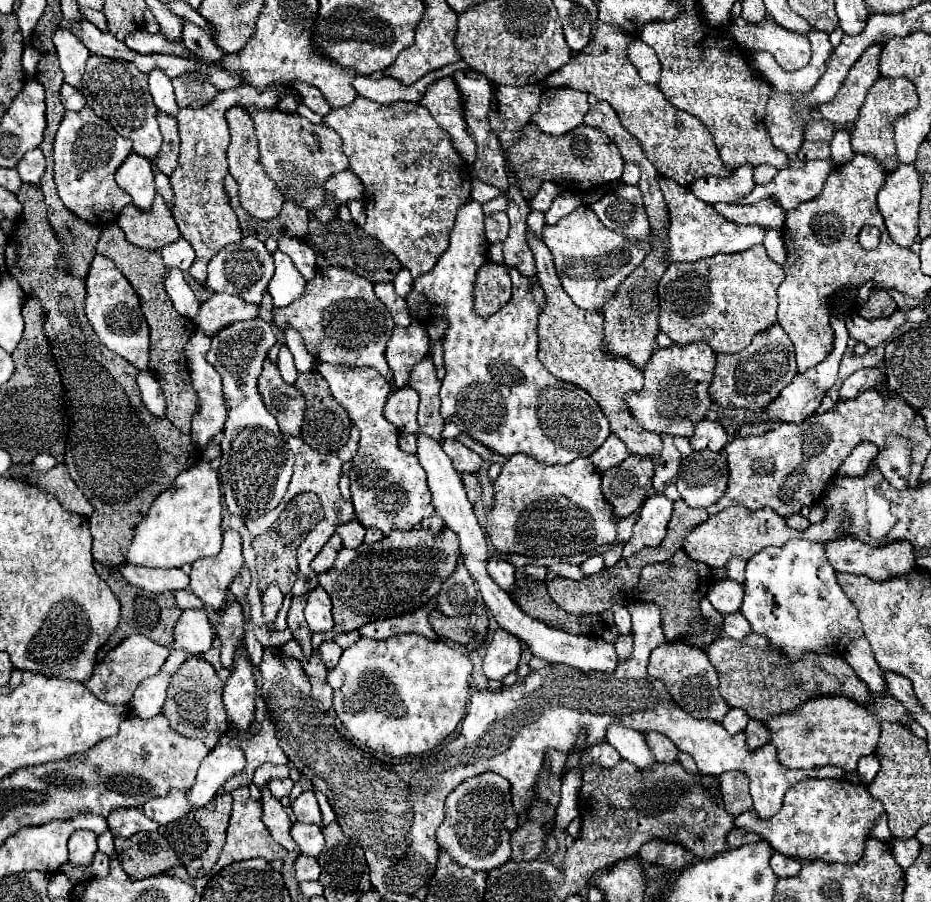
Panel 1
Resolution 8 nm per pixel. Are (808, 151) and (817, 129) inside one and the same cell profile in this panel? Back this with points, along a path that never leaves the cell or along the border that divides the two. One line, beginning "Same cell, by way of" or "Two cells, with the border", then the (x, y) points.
Two cells, with the border (805, 141), (824, 141), (829, 143)

